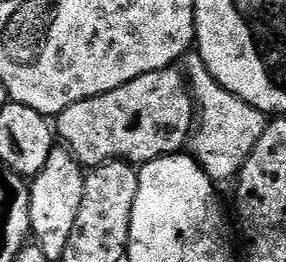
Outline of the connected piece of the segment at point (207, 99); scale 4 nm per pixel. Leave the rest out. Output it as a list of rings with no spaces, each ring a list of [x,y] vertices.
[[[189,53],[183,59],[182,66],[192,91],[192,101],[198,111],[198,121],[190,135],[190,153],[212,177],[213,182],[223,184],[227,178],[232,180],[239,175],[244,161],[250,152],[254,152],[254,144],[258,144],[266,125],[266,115],[258,108],[246,104],[246,100],[223,90],[214,76],[210,76],[199,53]]]

